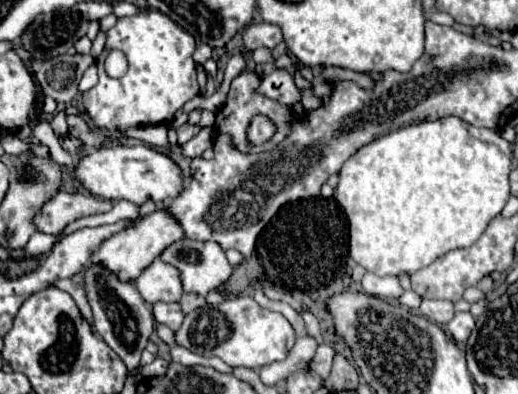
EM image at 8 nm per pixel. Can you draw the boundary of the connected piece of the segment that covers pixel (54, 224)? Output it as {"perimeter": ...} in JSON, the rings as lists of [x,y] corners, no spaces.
{"perimeter":[[[60,191],[56,197],[52,197],[34,223],[38,225],[38,231],[42,233],[52,233],[58,235],[68,223],[86,217],[86,215],[96,215],[96,213],[106,213],[110,211],[112,203],[110,201],[100,201],[94,197],[84,197],[80,193],[64,193]]]}

